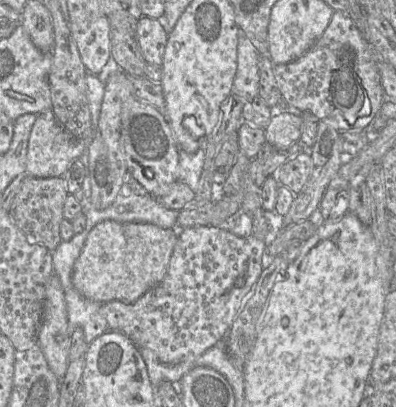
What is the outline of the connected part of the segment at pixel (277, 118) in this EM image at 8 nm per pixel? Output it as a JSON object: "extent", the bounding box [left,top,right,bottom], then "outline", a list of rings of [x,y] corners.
{"extent":[265,111,303,149],"outline":[[[289,111],[271,117],[265,128],[268,148],[284,149],[299,141],[302,134],[303,119]]]}

